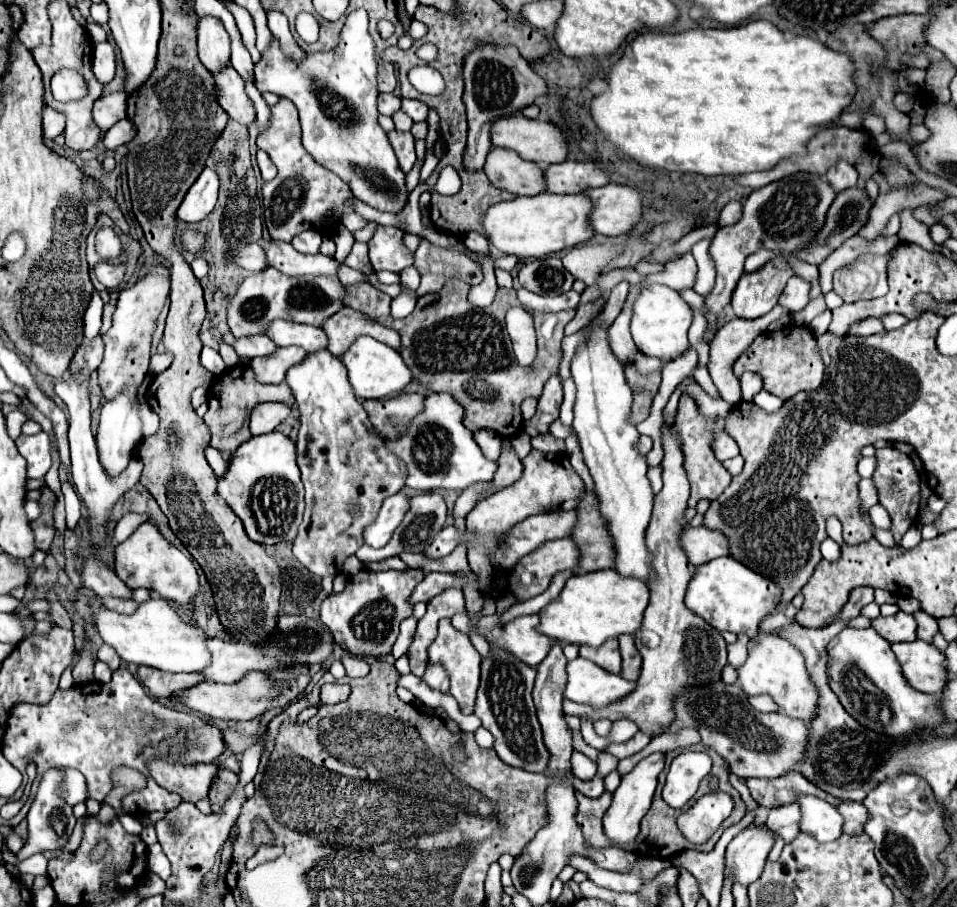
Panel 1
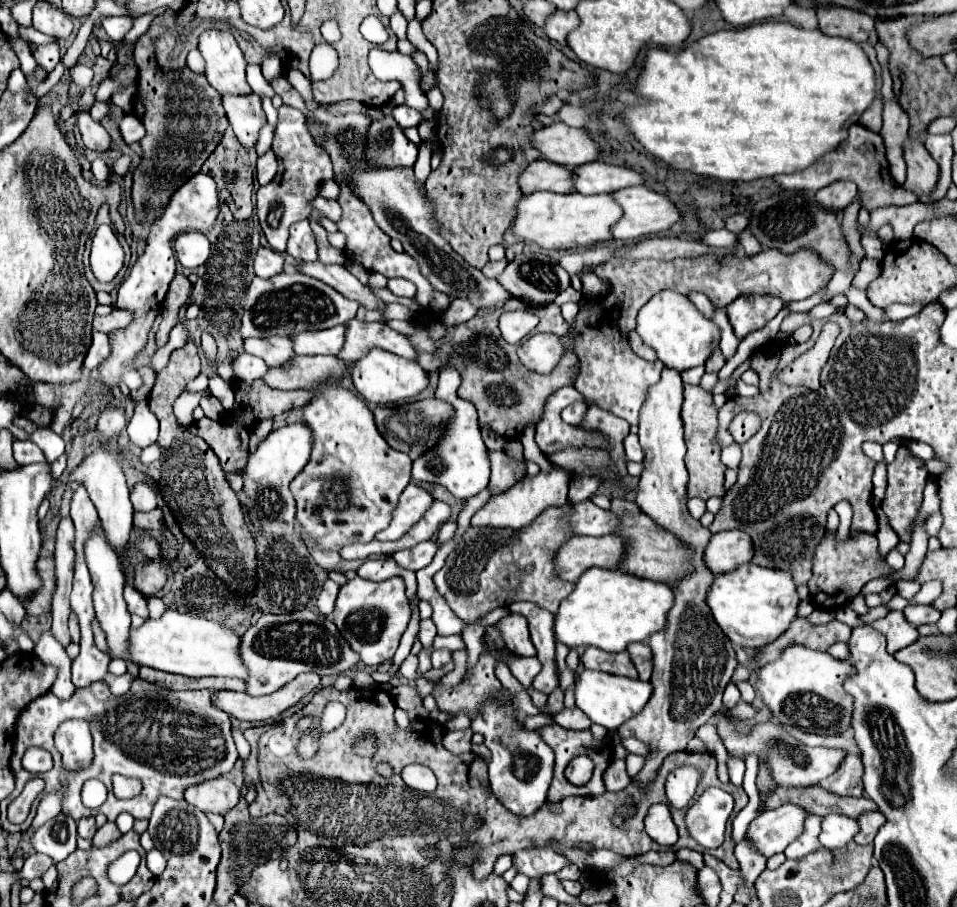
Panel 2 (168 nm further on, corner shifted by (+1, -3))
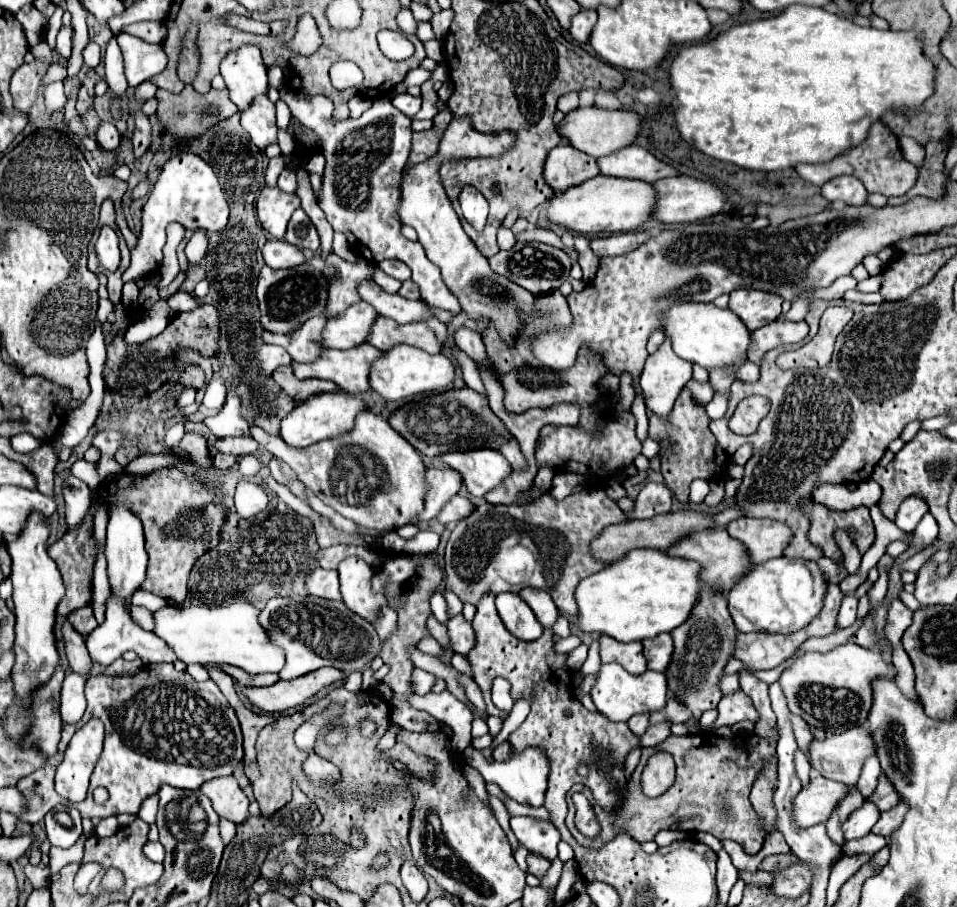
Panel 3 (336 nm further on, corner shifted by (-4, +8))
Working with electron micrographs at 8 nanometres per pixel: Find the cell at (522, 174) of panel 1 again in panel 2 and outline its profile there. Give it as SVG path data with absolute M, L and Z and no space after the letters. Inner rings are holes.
M546 160L530 162L518 178L522 194L532 194L538 190L568 194L570 188L570 168L562 168L560 164L550 164Z

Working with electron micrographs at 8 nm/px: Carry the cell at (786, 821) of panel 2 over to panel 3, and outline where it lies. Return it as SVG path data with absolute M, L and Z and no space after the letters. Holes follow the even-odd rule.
M813 775L811 783L799 791L793 805L793 819L799 827L811 827L825 823L831 811L845 799L849 793L845 783Z

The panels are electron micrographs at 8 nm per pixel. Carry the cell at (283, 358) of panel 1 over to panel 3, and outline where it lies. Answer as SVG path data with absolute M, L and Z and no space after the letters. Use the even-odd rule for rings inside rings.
M369 343L359 345L357 349L325 349L323 355L313 363L291 363L299 379L329 379L347 393L365 393L371 389L369 371L371 365L383 355Z

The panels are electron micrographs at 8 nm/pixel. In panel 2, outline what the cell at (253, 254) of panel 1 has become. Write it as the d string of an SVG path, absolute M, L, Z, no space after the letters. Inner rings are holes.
M260 246L256 252L256 260L254 260L254 270L256 276L260 278L270 278L274 274L280 274L284 266L284 256L274 252L272 248L264 248Z

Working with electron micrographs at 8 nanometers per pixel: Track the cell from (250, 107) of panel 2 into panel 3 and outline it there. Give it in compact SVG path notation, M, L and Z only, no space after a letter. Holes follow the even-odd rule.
M267 95L257 97L251 109L245 109L241 113L241 125L261 151L271 143L277 143L275 105L269 101Z

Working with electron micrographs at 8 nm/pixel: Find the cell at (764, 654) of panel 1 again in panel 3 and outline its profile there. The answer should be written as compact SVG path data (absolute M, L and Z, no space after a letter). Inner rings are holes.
M845 643L829 653L805 653L783 671L779 683L787 697L789 711L803 717L811 727L833 731L863 725L873 705L871 683L875 679L895 679L897 671L881 651L863 649L855 643Z

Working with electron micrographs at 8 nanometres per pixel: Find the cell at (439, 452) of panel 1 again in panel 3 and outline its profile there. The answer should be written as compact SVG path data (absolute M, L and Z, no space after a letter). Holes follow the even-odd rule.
M495 449L445 453L439 459L447 467L453 467L463 475L463 481L465 481L469 493L475 497L483 497L491 489L499 487L505 477L511 475L511 465Z

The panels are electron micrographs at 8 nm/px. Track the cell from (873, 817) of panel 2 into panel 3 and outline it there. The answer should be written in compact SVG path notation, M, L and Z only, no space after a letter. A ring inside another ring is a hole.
M901 801L895 809L883 811L883 813L881 813L881 817L879 817L879 821L877 821L877 823L875 823L875 827L873 827L873 833L883 835L883 837L891 837L891 833L895 833L895 831L901 827L903 817L905 817L905 813L907 813L907 809L909 809L909 805Z

